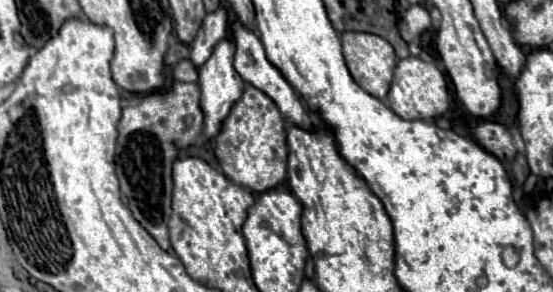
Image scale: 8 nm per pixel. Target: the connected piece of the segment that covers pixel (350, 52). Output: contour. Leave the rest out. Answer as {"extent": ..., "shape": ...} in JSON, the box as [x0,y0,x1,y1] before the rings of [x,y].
{"extent":[340,31,396,99],"shape":[[[346,31],[346,33],[340,33],[340,39],[342,39],[342,49],[344,49],[344,59],[346,59],[346,65],[350,69],[352,79],[364,91],[368,91],[370,95],[374,95],[378,99],[384,99],[388,89],[390,89],[392,73],[394,73],[394,67],[396,67],[394,47],[386,39],[382,39],[378,35],[372,35],[372,33]]]}

